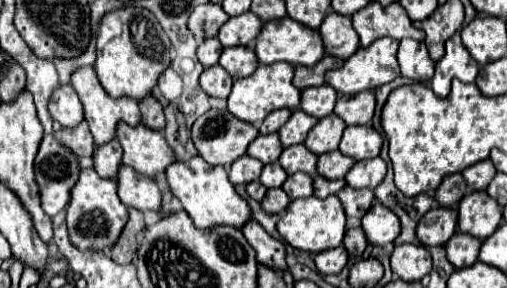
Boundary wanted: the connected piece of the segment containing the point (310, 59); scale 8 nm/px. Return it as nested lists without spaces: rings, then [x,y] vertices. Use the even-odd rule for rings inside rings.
[[[291,17],[267,21],[255,39],[259,63],[287,61],[291,65],[313,67],[323,55],[321,35],[315,29],[293,21]]]

